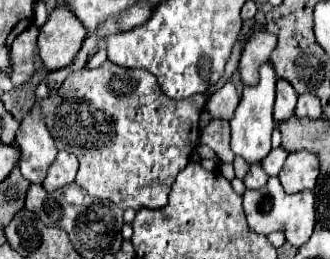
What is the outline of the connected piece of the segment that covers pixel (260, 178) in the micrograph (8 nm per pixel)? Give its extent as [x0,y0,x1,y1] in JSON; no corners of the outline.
[244,163,268,191]

